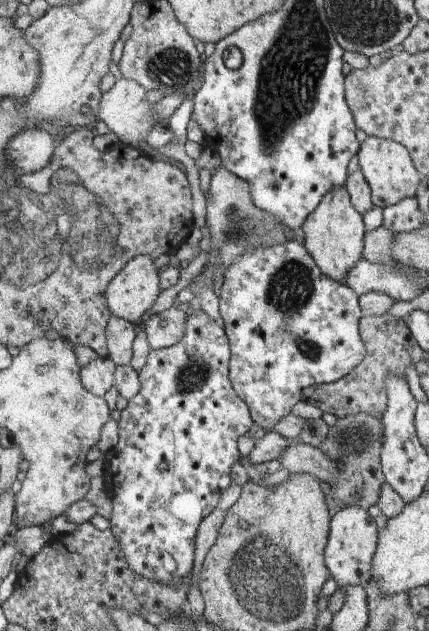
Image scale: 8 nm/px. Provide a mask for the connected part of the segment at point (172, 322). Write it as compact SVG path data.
M171 305L163 312L145 318L143 328L151 349L171 347L184 335L186 314L179 305Z

